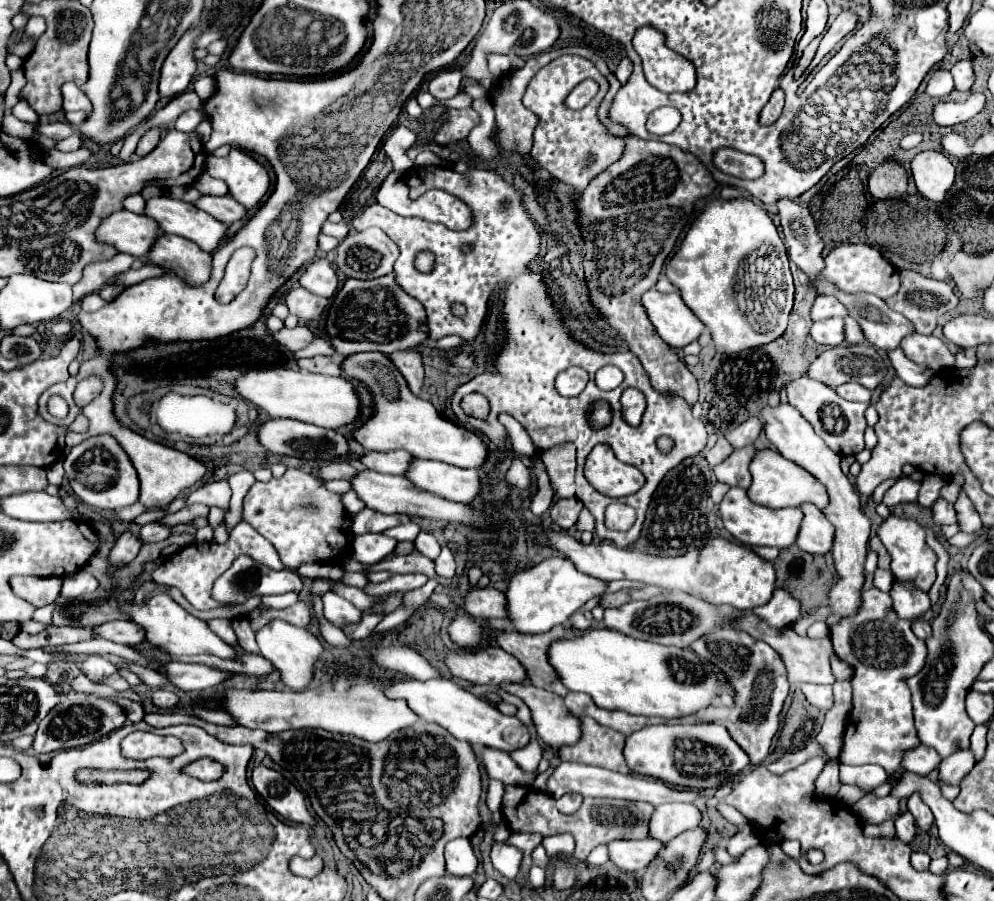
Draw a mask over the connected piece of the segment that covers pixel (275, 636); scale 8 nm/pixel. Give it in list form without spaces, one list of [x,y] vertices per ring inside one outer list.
[[[272,620],[262,630],[256,632],[256,642],[260,646],[260,654],[268,658],[282,676],[282,682],[292,690],[304,690],[314,680],[314,664],[322,654],[324,646],[318,636],[314,636],[306,628],[296,628],[284,620]]]

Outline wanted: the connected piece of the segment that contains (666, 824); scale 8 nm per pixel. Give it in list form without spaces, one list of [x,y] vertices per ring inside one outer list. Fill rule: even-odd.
[[[664,804],[650,816],[648,836],[668,842],[686,830],[698,828],[700,820],[702,814],[694,804]]]

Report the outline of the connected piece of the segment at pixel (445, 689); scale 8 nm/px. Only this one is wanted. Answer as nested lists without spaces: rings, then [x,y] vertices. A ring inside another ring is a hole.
[[[404,680],[396,686],[388,688],[386,694],[390,698],[406,698],[408,706],[426,722],[436,722],[444,730],[448,730],[454,738],[470,742],[472,746],[482,744],[490,746],[502,752],[514,752],[518,748],[524,748],[530,742],[530,730],[524,726],[516,716],[502,714],[494,704],[488,704],[486,700],[462,690],[452,680]]]

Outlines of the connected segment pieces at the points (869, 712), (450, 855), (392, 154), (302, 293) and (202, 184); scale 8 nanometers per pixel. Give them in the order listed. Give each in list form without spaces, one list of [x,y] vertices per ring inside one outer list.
[[[876,588],[864,590],[862,610],[856,616],[840,620],[832,626],[830,636],[836,656],[848,662],[854,670],[854,698],[850,712],[854,734],[844,734],[838,760],[842,764],[880,764],[888,772],[888,778],[894,780],[902,772],[902,756],[920,744],[914,728],[910,688],[906,680],[924,668],[928,654],[926,644],[914,636],[908,620],[896,616],[890,596],[884,598],[884,594]]]
[[[468,838],[450,840],[444,848],[444,856],[446,856],[446,872],[454,876],[470,876],[478,866],[476,854]]]
[[[398,126],[384,142],[384,150],[388,154],[388,158],[394,164],[394,170],[406,170],[412,168],[414,162],[408,158],[408,150],[414,146],[416,142],[416,134],[412,130],[408,130],[406,126]]]
[[[296,288],[296,290],[290,290],[286,294],[286,304],[290,308],[290,314],[298,316],[300,320],[310,322],[310,320],[320,320],[322,318],[330,300],[322,298],[322,296],[316,296],[316,294],[310,294],[304,288]]]
[[[206,172],[194,182],[194,188],[198,188],[202,194],[210,194],[210,196],[226,196],[228,194],[228,186],[224,186],[222,180],[208,176]]]

